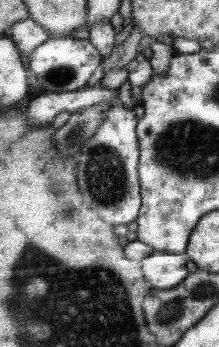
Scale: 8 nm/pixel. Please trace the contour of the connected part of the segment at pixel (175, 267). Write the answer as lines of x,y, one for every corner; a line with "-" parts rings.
152,251
139,263
142,274
153,289
168,290
180,285
189,274
186,271
186,260
185,253

